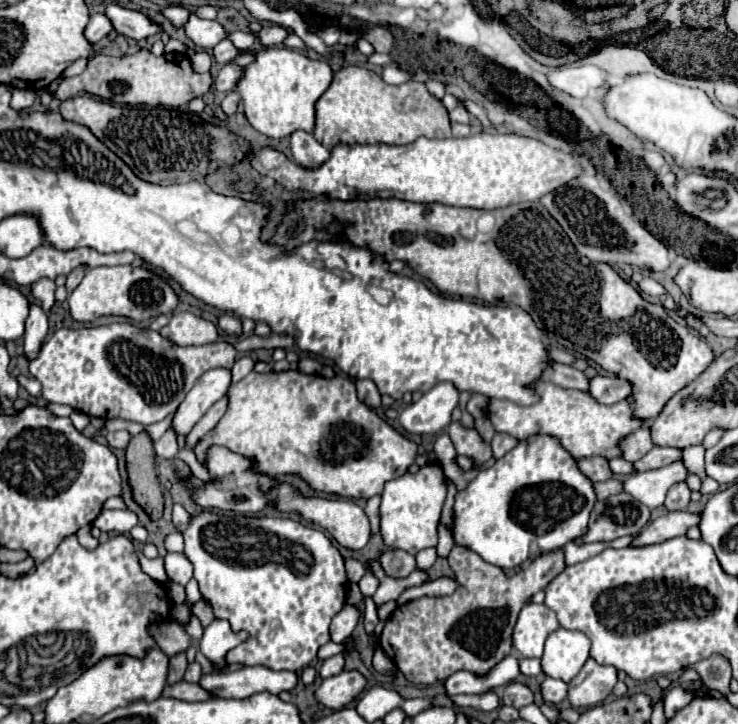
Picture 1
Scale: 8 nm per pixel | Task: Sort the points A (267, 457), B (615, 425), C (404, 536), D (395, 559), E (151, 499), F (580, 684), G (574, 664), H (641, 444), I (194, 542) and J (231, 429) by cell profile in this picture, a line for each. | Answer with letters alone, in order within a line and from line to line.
A J
B
C
D
E
F
G
H
I

